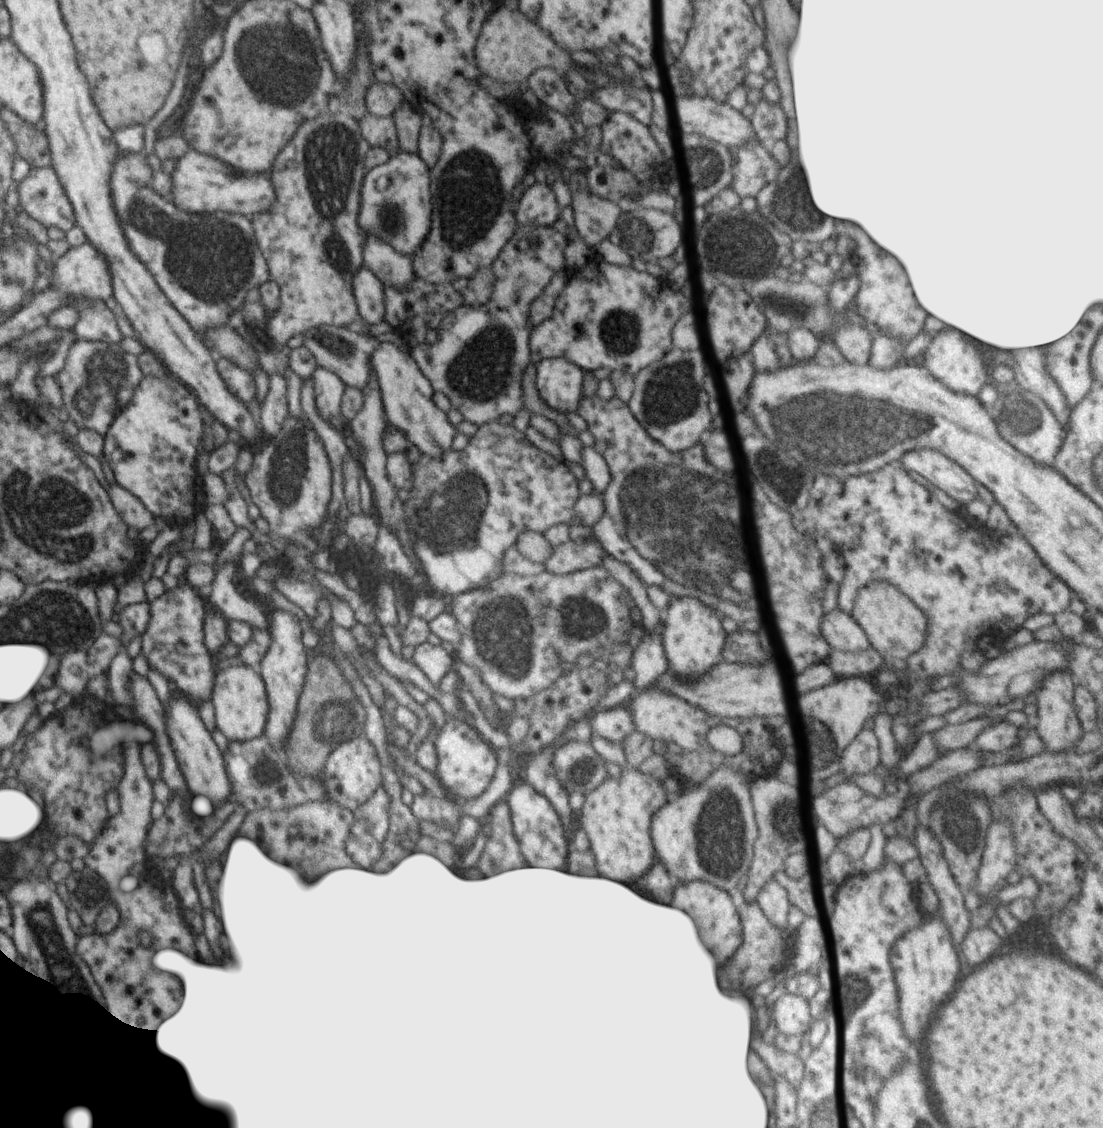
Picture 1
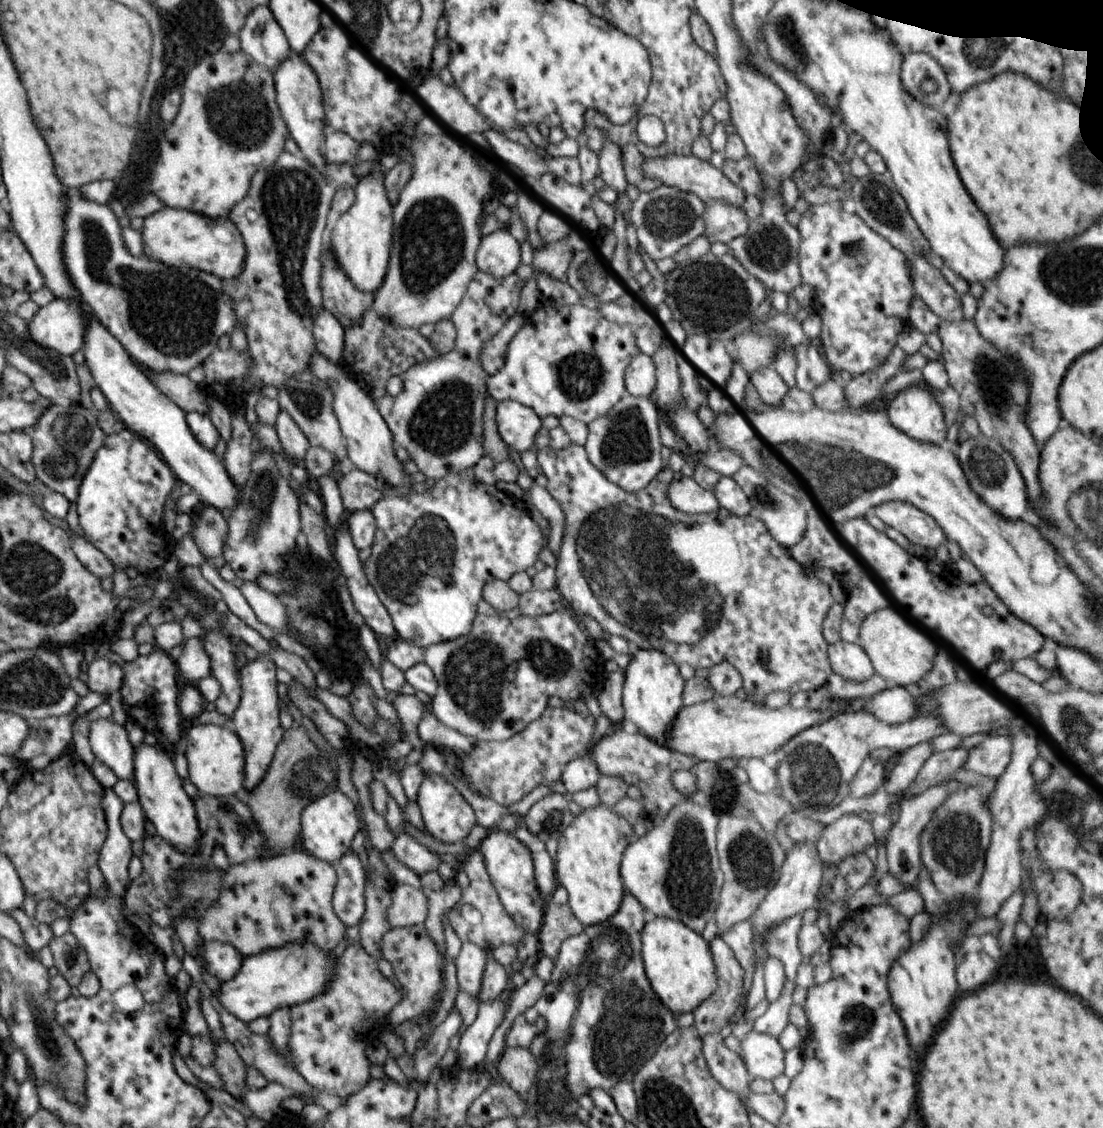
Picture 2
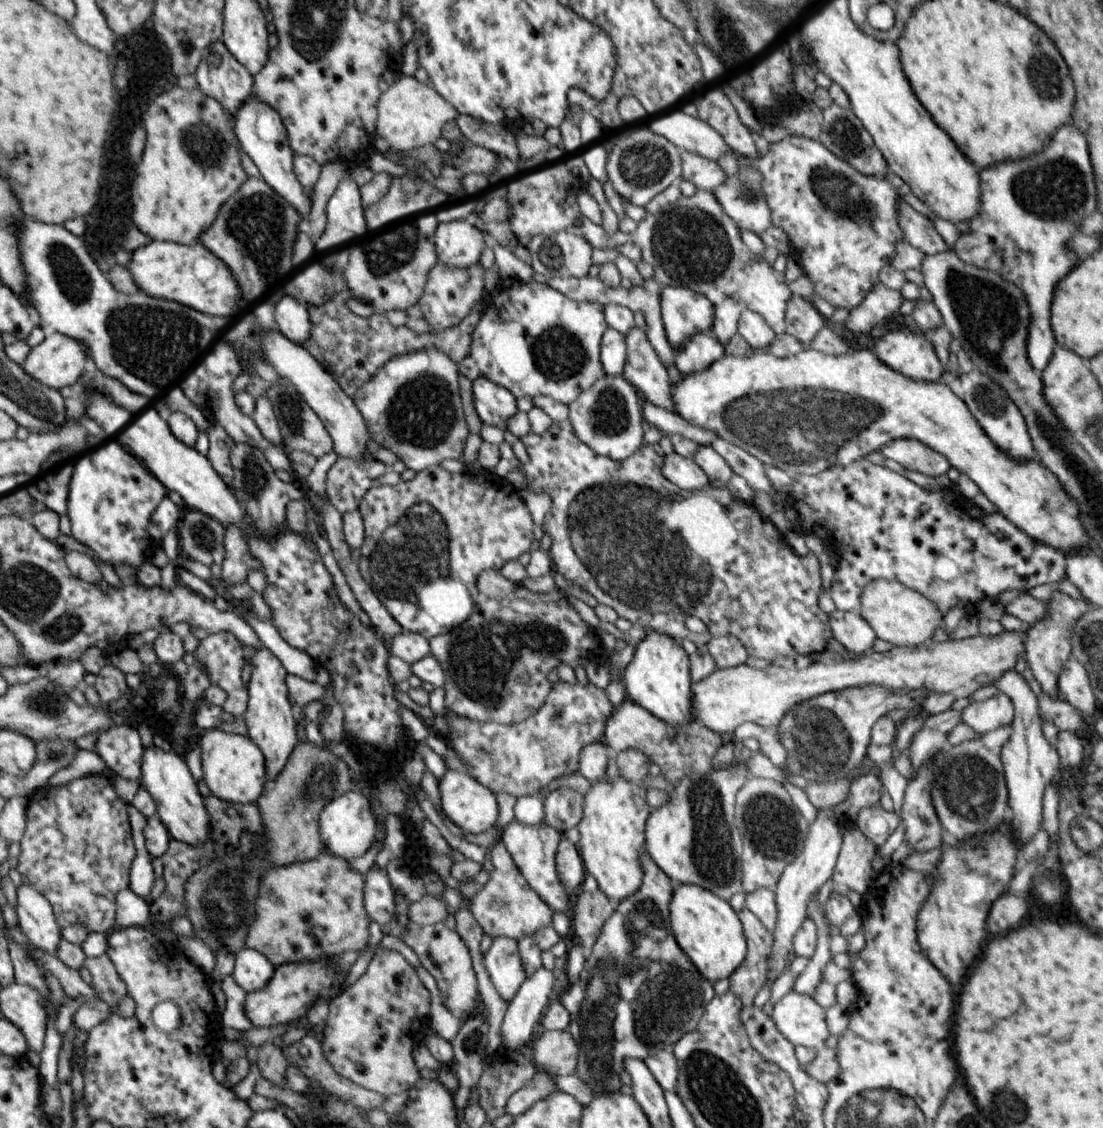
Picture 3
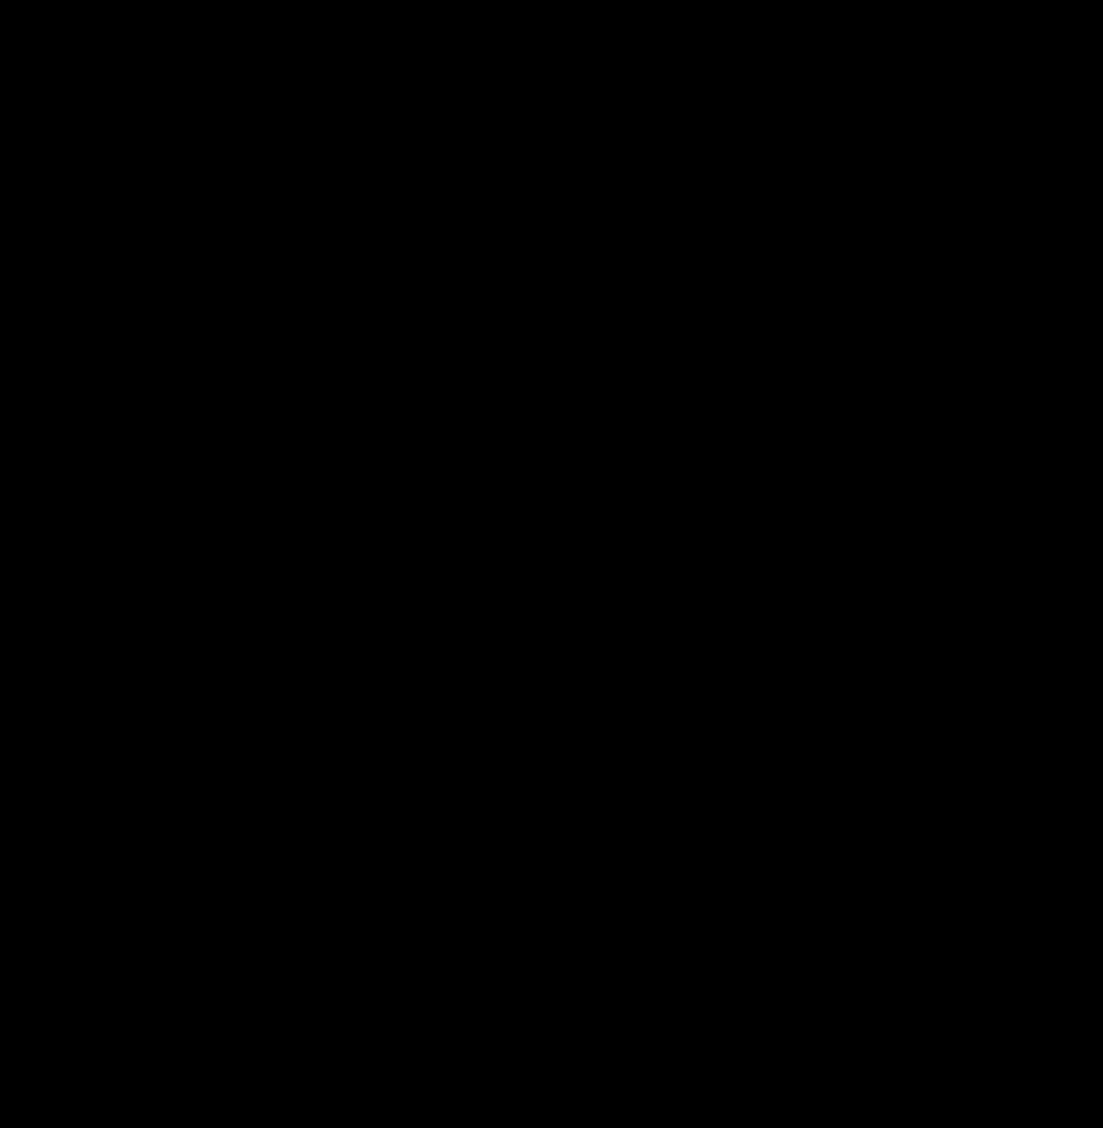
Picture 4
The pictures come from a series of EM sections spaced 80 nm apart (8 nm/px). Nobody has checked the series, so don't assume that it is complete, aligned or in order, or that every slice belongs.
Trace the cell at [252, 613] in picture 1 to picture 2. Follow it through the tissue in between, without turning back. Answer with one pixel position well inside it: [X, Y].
[194, 666]

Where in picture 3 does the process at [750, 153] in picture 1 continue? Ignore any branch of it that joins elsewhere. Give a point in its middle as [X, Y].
[706, 174]

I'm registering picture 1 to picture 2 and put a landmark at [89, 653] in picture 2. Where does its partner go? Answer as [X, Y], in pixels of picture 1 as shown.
[115, 590]

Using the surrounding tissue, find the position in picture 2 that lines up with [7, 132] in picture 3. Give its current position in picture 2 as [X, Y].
[40, 91]

